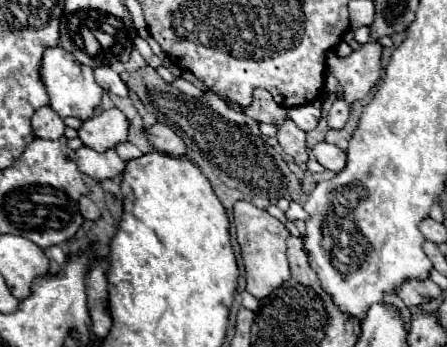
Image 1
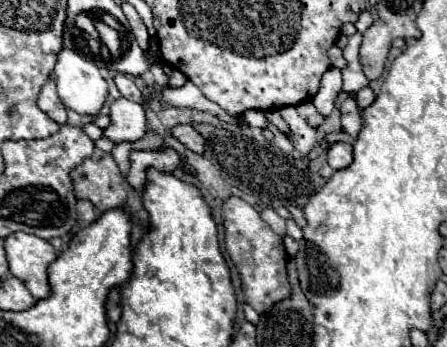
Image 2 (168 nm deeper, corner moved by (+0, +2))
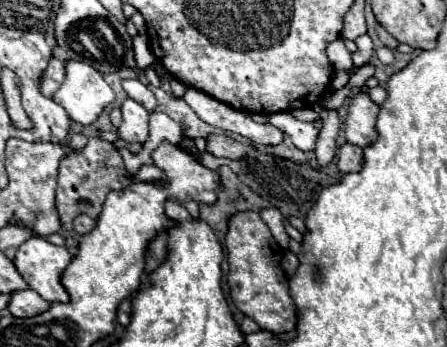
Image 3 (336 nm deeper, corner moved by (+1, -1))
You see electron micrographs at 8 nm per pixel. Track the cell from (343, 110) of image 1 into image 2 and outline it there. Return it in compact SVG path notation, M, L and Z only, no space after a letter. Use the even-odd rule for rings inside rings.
M349 95L341 103L341 123L343 123L343 131L349 133L353 139L357 139L357 135L363 127L363 115L361 115L361 109L353 95Z

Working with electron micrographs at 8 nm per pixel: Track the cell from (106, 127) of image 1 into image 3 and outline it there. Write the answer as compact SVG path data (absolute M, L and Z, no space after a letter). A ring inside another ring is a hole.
M126 98L122 104L122 124L118 128L118 136L126 142L146 142L148 116L150 112L142 104L134 102L132 98Z

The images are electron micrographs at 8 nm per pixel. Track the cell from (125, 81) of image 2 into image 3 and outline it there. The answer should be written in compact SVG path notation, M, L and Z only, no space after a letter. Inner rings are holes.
M138 78L136 80L122 80L122 88L126 90L126 94L132 100L140 102L148 112L152 112L156 108L156 98L154 98L152 90L146 84L142 84Z

